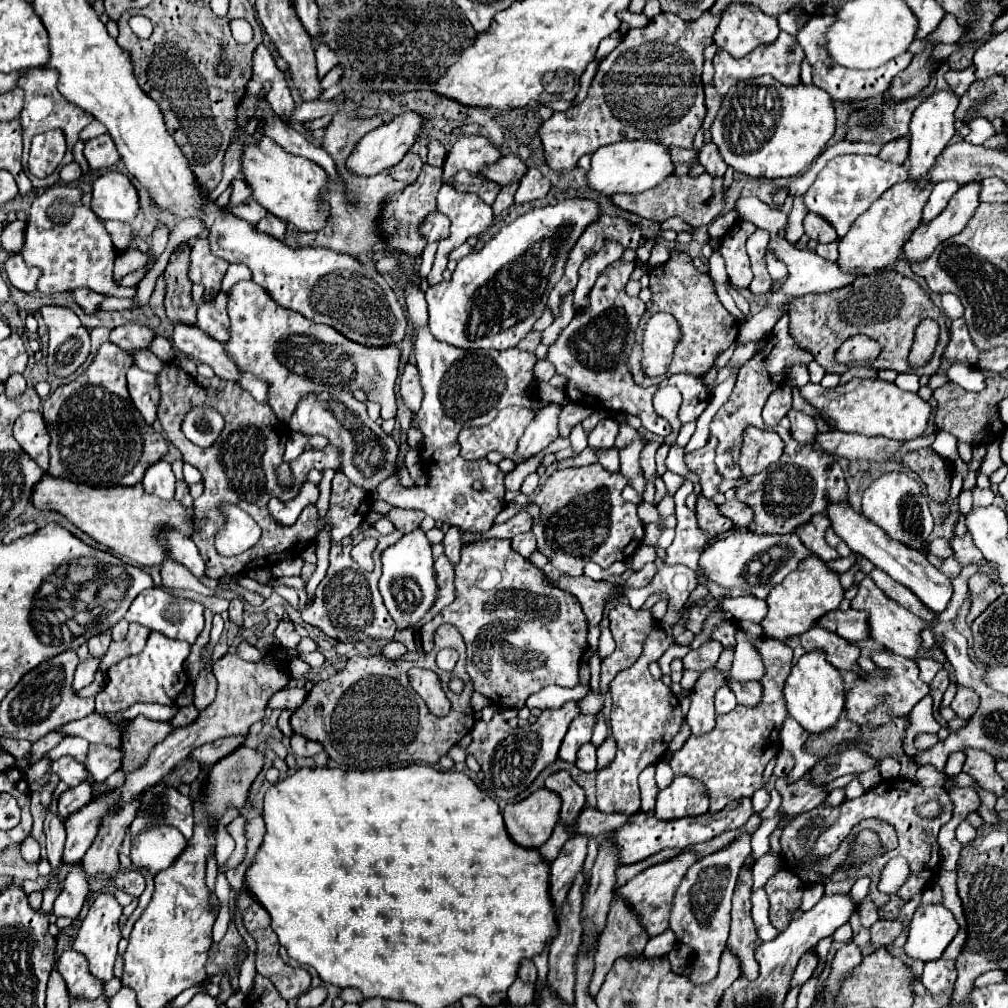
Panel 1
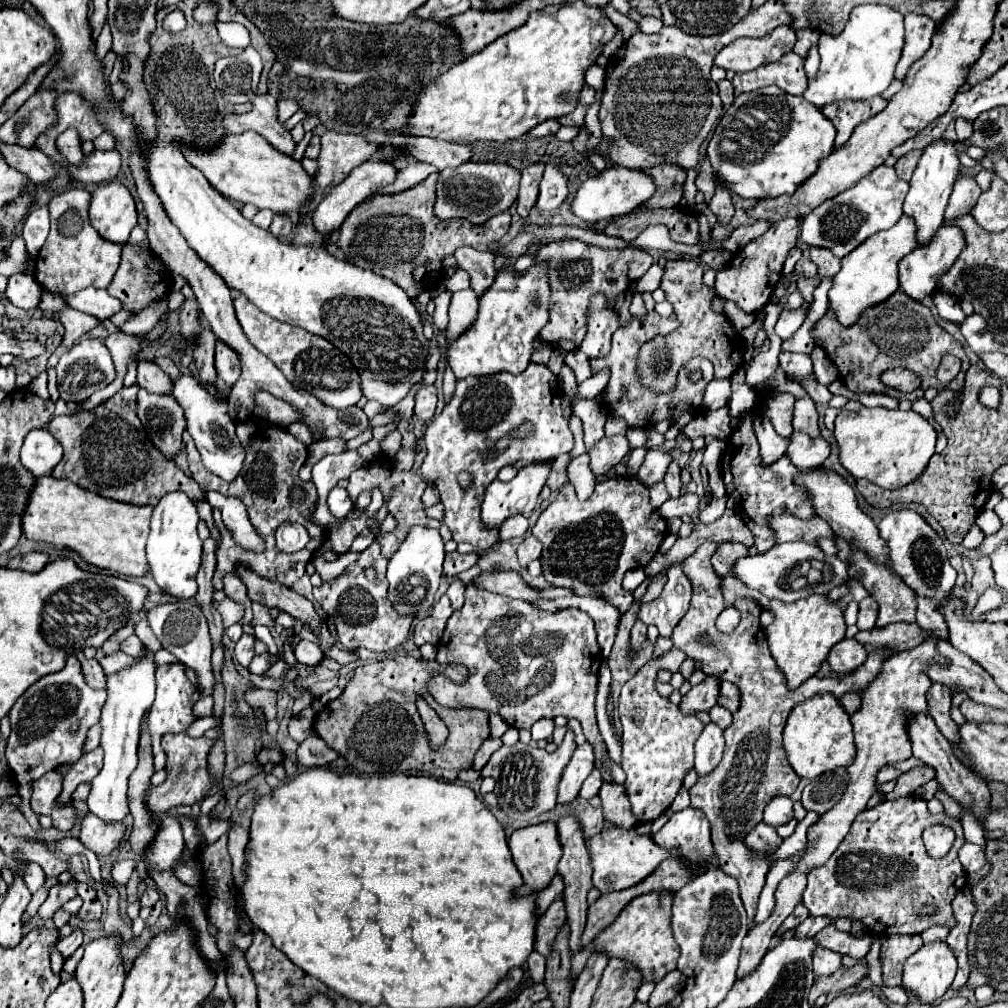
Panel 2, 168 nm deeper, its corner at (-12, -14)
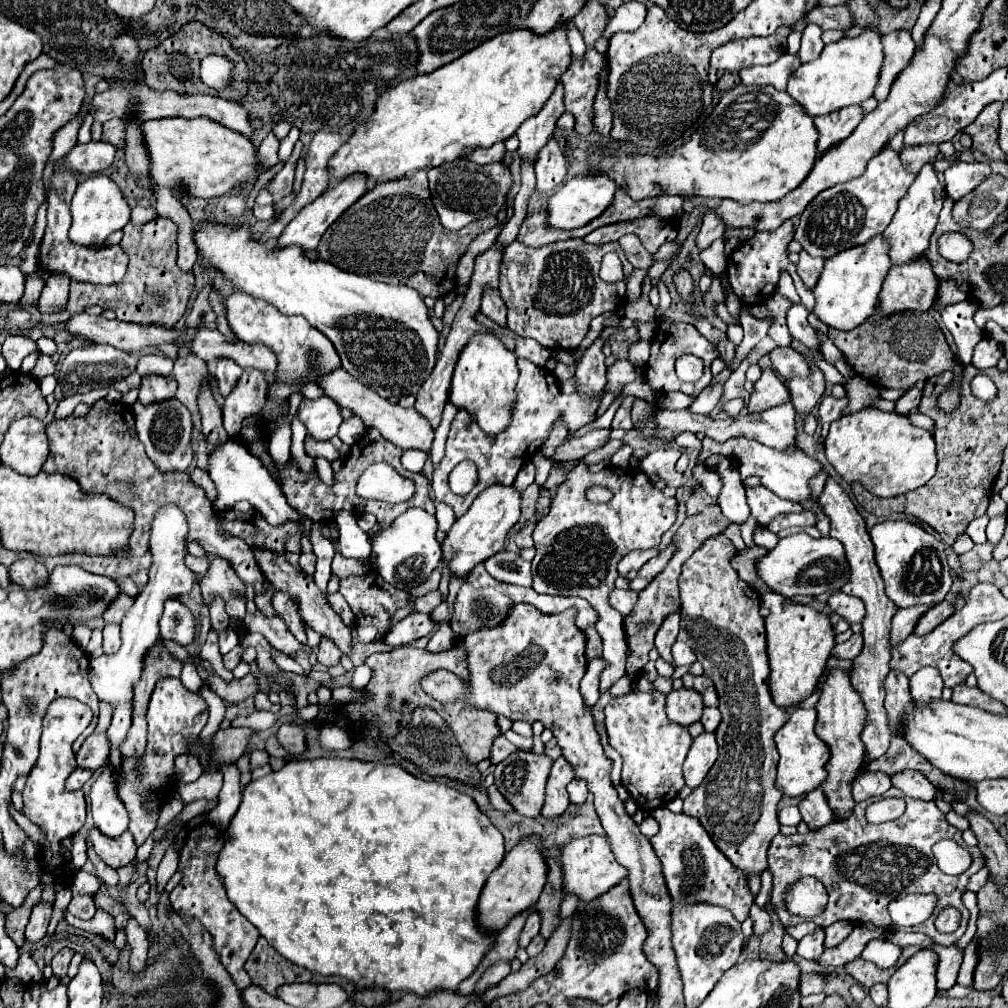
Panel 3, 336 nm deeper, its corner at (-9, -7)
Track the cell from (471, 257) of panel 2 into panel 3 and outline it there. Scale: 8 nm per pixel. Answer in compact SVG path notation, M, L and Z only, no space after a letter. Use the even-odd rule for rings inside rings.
M488 286L484 288L480 310L484 316L492 318L500 326L506 326L506 304L504 304L498 288L488 288Z

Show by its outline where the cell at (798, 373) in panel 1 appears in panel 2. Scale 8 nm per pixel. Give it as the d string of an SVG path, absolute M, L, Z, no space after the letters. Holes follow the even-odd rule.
M783 351L779 355L779 363L783 367L783 371L795 379L803 379L807 375L811 375L813 371L813 365L811 365L811 357L807 355L801 355L801 353L789 353L789 351Z

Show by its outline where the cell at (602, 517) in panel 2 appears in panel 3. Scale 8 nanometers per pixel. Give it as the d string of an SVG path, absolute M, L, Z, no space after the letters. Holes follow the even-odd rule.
M578 464L562 482L556 490L556 496L552 498L550 512L536 522L534 528L534 546L536 546L536 556L532 560L532 576L534 584L532 588L540 594L560 594L560 596L580 596L586 598L598 612L598 634L602 636L604 644L604 658L608 666L604 668L600 676L600 692L608 690L616 680L620 680L626 674L626 642L624 642L624 630L622 630L622 616L618 610L614 610L608 604L608 596L614 590L614 580L618 578L618 562L630 552L630 550L646 550L646 548L656 548L660 544L662 534L674 524L676 520L676 500L666 498L662 492L658 492L648 476L640 472L640 468L616 468L616 466L606 466L600 472L592 474L584 470L584 464ZM590 486L604 486L612 492L612 498L604 504L592 504L586 498L586 490Z

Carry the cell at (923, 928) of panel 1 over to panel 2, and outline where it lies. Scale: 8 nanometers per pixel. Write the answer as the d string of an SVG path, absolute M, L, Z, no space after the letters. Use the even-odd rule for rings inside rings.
M947 943L923 945L905 961L903 987L915 993L917 1003L933 1005L951 987L957 961Z

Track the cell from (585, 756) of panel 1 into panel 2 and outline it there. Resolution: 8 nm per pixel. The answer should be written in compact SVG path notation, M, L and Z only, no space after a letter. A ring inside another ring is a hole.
M593 769L591 775L589 775L589 777L585 779L585 783L583 783L583 787L581 787L581 791L579 791L579 797L583 797L583 799L591 799L591 797L599 795L601 785L603 785L603 781L601 781L601 773Z

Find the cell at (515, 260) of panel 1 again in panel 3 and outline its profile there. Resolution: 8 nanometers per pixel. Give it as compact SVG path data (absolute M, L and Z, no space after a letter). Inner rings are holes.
M476 332L470 338L470 342L462 348L458 362L454 366L450 400L456 408L466 408L468 412L472 412L472 418L478 420L484 432L496 434L508 426L510 412L512 412L512 400L516 400L514 398L516 380L518 380L516 354L508 350L498 336L490 332L486 334Z

